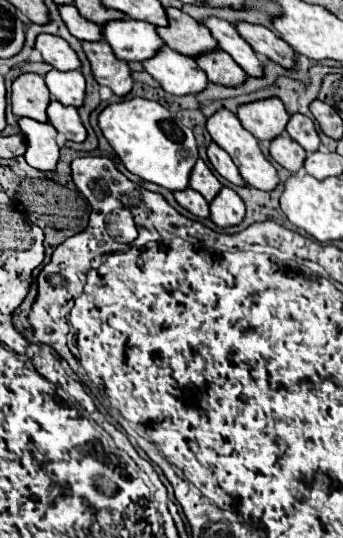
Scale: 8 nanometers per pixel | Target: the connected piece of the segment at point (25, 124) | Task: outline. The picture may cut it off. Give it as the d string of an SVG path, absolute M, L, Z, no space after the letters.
M19 117L19 127L27 143L25 161L39 171L55 169L57 159L59 159L55 127L51 123L37 123L27 117Z

